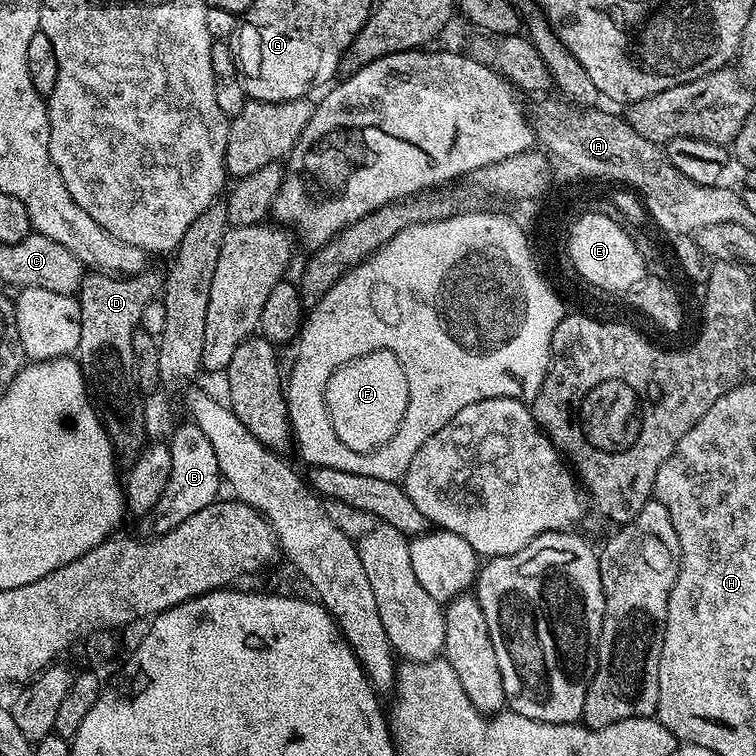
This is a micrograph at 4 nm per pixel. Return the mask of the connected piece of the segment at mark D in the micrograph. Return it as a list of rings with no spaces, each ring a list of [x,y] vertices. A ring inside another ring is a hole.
[[[92,270],[85,275],[80,284],[78,299],[82,327],[74,356],[79,363],[80,373],[86,377],[88,391],[96,411],[100,414],[100,421],[106,430],[108,441],[111,442],[115,455],[124,462],[135,460],[146,443],[146,437],[144,437],[145,401],[140,400],[139,394],[136,393],[138,381],[134,368],[134,352],[130,350],[130,342],[134,338],[134,330],[140,327],[142,310],[146,310],[148,303],[161,295],[163,287],[164,276],[151,270],[138,272],[134,276],[114,276]]]

